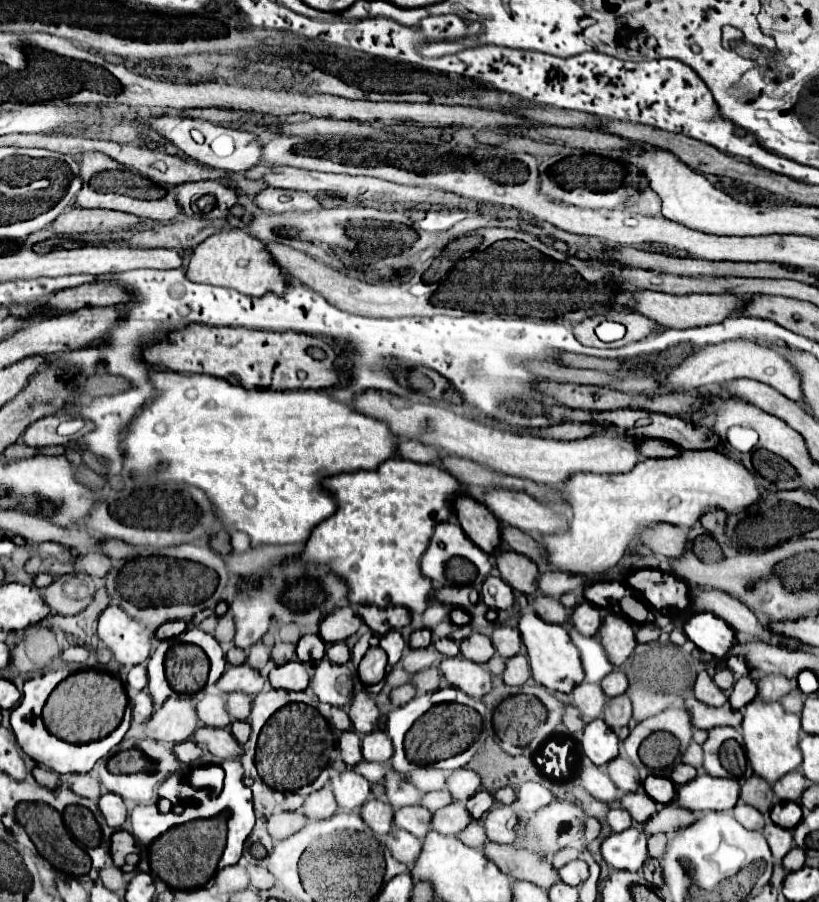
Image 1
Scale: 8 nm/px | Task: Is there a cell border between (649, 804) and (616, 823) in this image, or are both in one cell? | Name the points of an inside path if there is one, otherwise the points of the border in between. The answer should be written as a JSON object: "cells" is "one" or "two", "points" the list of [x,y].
{"cells":"two","points":[[618,806],[621,809],[625,809],[626,812],[629,812],[629,815],[632,817],[632,820],[635,823]]}

